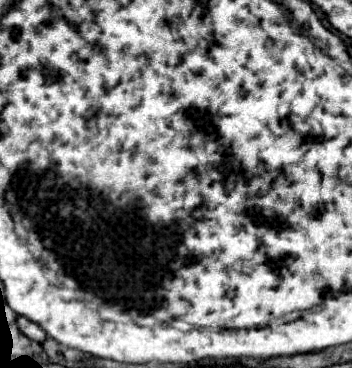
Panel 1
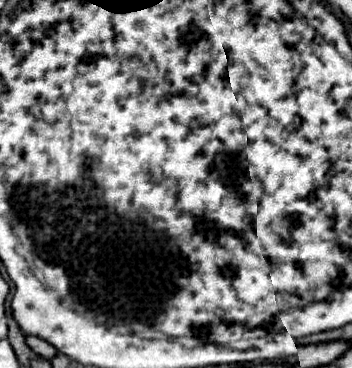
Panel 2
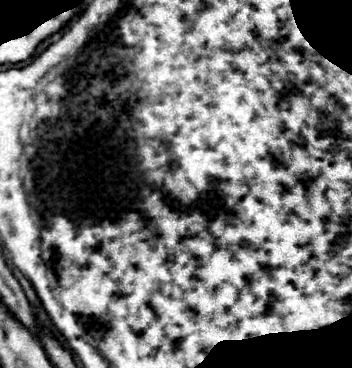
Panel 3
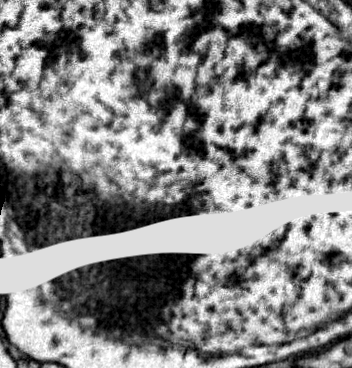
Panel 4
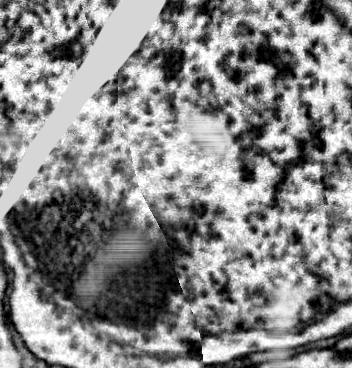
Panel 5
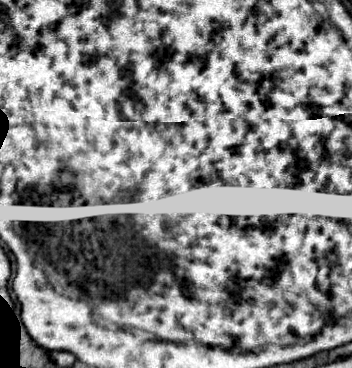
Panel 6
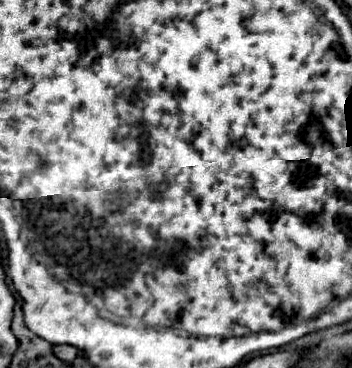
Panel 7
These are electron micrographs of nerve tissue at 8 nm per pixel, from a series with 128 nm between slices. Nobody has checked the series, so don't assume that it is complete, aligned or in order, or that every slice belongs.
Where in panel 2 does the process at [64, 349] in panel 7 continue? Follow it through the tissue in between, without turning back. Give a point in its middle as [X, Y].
[40, 347]

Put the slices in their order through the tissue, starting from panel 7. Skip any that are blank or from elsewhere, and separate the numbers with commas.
7, 6, 5, 4, 3, 2, 1

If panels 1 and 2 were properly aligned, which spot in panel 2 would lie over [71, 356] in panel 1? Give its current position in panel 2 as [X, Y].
[74, 365]

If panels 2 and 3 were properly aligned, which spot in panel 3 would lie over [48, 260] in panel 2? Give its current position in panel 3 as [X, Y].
[63, 89]

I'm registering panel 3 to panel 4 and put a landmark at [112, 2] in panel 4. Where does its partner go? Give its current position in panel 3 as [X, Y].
[308, 62]

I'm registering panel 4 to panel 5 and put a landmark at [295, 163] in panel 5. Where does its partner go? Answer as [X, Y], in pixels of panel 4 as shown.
[286, 156]

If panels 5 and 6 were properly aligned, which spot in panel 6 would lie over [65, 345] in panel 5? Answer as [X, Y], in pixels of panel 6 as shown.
[64, 328]

